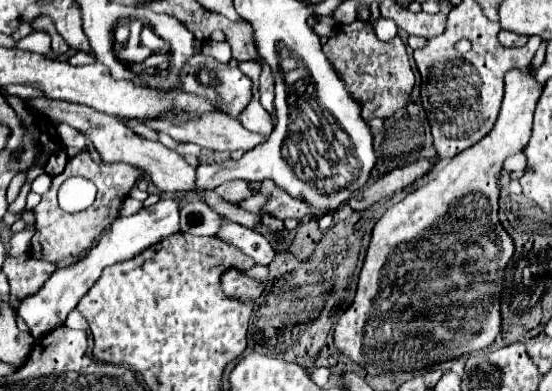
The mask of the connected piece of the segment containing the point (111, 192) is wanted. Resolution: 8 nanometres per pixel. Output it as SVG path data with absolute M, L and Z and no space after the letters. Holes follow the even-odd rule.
M81 150L75 156L71 156L67 160L65 170L53 178L53 186L43 194L41 202L33 208L35 234L31 240L31 256L33 258L43 256L47 262L59 264L63 260L69 260L69 258L75 258L75 256L81 256L83 252L87 252L93 246L93 242L97 240L97 236L119 216L121 204L127 198L129 190L135 186L141 172L143 170L133 168L131 164L125 164L125 162L95 162L91 158L89 150ZM71 176L85 176L85 178L93 180L97 186L97 200L93 202L93 206L89 206L87 210L77 212L77 214L63 212L57 204L57 190Z

